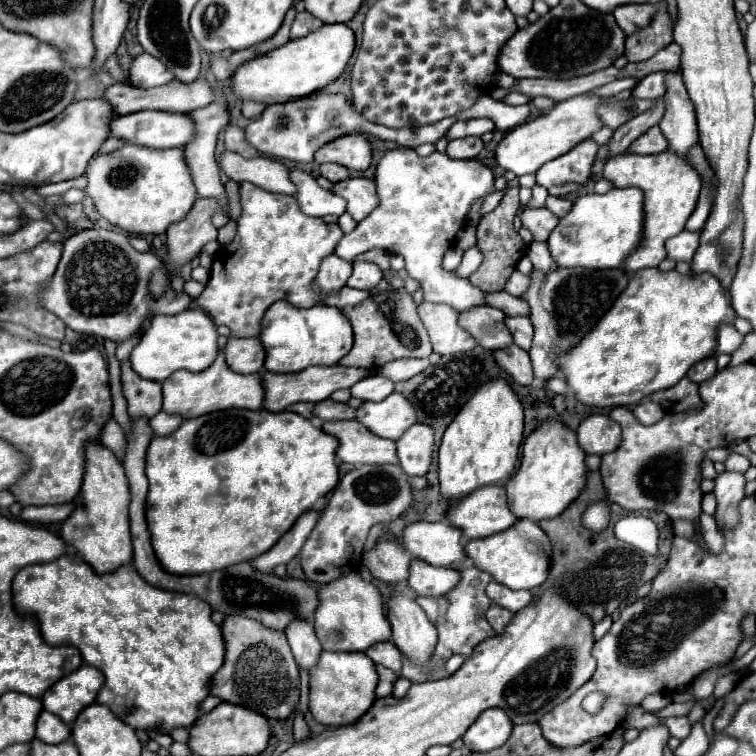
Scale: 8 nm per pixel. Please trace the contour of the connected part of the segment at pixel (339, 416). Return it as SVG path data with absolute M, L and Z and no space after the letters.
M326 398L326 400L314 404L312 414L314 414L314 418L316 418L318 422L352 420L352 416L354 416L354 408L348 408L346 404L338 404L338 402L332 402L330 398Z

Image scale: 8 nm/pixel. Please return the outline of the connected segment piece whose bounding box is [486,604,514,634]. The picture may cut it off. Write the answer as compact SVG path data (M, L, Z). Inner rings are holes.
M492 604L490 608L488 608L488 614L486 614L486 618L488 618L488 622L490 622L490 626L494 628L494 632L496 634L500 634L500 632L504 632L504 628L508 626L508 622L512 620L512 612L508 612L506 608L500 608L500 606L496 606L496 604Z

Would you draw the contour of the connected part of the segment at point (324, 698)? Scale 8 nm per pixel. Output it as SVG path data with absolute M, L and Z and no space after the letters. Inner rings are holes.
M320 652L316 666L310 668L310 712L326 726L356 722L376 700L376 666L364 652Z

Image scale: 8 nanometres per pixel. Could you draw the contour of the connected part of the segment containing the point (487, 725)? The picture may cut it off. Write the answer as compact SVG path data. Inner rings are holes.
M490 708L476 718L476 722L462 736L462 740L470 752L488 752L500 748L512 734L512 728L514 724L504 710Z

